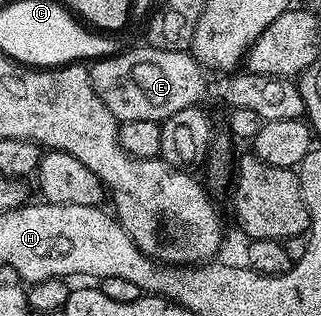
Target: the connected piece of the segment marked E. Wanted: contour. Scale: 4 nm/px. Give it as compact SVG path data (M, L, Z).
M149 44L130 49L101 57L89 67L95 93L119 123L154 121L161 124L180 110L206 102L253 110L264 122L299 120L305 115L299 85L289 77L253 72L219 74L200 64L189 51L158 50Z

